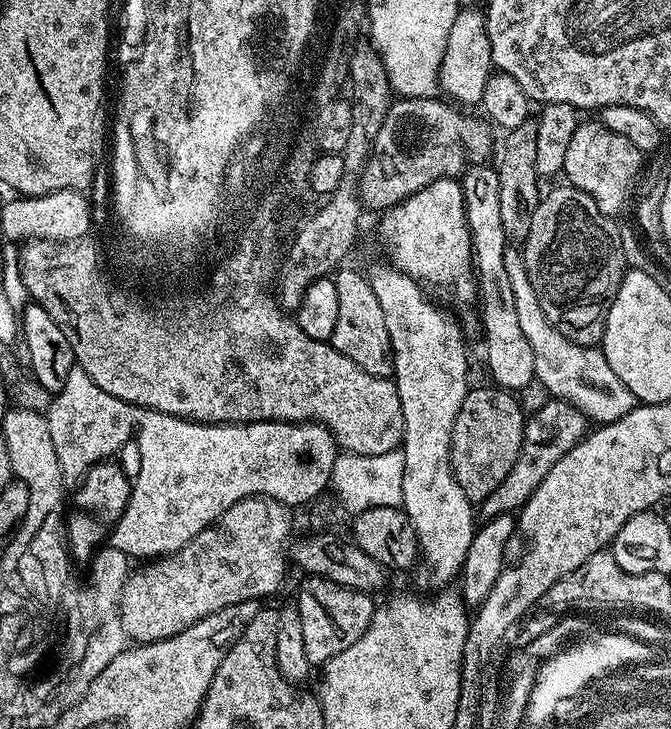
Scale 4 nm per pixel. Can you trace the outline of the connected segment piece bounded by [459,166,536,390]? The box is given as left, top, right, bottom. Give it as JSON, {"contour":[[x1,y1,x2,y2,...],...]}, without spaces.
{"contour":[[472,166,459,177,466,222,470,230,472,243,472,267,476,269,476,298,478,301,478,328,484,331,484,356,488,359,488,372,501,389,517,390,536,380,534,370,534,350,530,350,530,342,526,342,526,334,522,334,522,325,518,323,518,313,514,310,514,290,510,290,510,280,506,278,504,251,510,247,506,230,502,230,502,214,500,213,498,195,498,174,492,166]]}

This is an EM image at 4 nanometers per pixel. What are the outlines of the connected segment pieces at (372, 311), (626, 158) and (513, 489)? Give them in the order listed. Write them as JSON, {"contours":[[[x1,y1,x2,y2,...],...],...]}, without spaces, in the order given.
{"contours":[[[344,266,335,273,334,279,338,290,338,322,334,322,334,334,330,341,350,362,362,366,366,374,392,376,392,347,390,334,386,334,386,317,382,315,382,306,374,295,372,281,354,269]],[[581,122,574,130,574,138,570,138,563,175,568,176,567,183,571,187,594,198,600,213,616,218,632,192,632,183,640,172,640,160,642,153,633,144,626,142,626,138,614,134,614,130,606,130,598,122]],[[548,398,545,401,545,404,533,416,531,414,527,417,524,425,524,437,522,438,522,450,518,450,518,458,514,462,510,474,506,474,506,478,502,478,502,482,494,490,494,494,490,494,486,499,479,501,478,512,479,515,480,512,484,515,483,519,485,521,493,520,495,516,519,513,525,502,534,494,534,490,538,490,542,478,546,478,546,474,550,474,554,462,558,462,558,458,565,456,579,440,584,439,589,431,589,421,573,404,567,404,565,400,557,400,555,398]]]}

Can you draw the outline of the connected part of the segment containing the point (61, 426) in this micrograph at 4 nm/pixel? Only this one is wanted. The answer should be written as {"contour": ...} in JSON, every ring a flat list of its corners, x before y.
{"contour":[[74,364,63,390,51,399,46,410,50,436,53,439,55,454,58,455,59,465,62,466,65,485,72,486,73,484,74,486,81,483,86,471,91,466,113,459,114,454,122,449,133,437,138,448,137,467,147,464,148,461,153,461,153,458,159,456,157,448,162,445,159,440,162,433,162,428,160,428,162,413,162,411,156,411,153,408,139,407,137,404,127,403,122,399,115,398,112,394,107,394,89,378,79,365]]}

